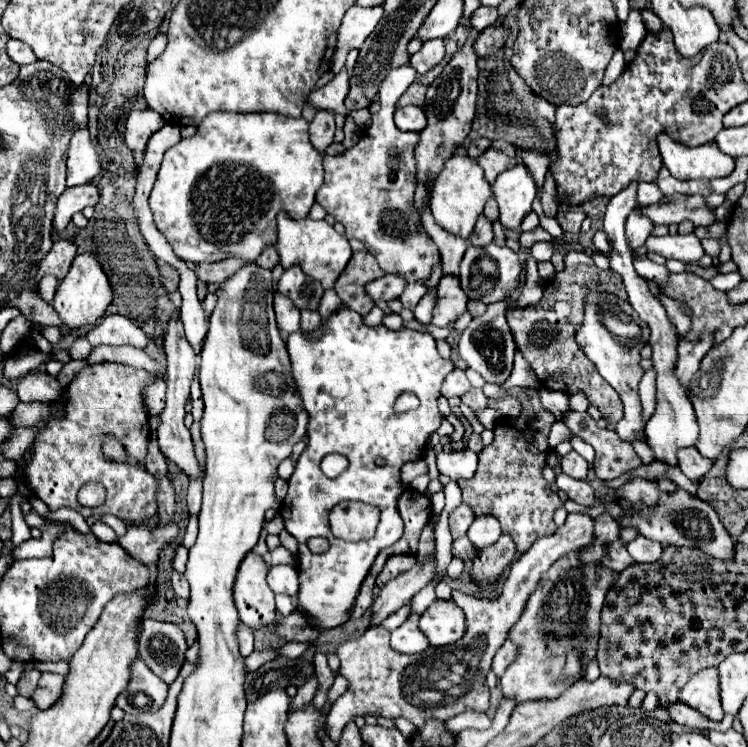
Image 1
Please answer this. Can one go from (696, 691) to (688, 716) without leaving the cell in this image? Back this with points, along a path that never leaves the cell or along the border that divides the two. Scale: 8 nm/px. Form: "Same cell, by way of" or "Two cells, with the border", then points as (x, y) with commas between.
Two cells, with the border (679, 701), (684, 701), (694, 710), (701, 712), (706, 718), (716, 722), (721, 722), (724, 719), (725, 713)

